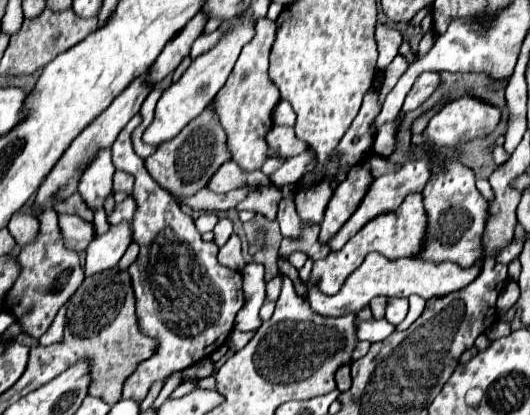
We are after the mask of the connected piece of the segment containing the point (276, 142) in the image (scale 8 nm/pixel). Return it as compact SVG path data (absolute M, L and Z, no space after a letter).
M273 125L266 136L269 147L285 158L291 158L307 150L308 145L299 139L293 127Z

